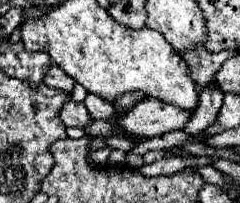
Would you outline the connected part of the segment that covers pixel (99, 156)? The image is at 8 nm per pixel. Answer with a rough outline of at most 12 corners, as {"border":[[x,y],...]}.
{"border":[[111,147],[90,152],[89,163],[106,165]]}

